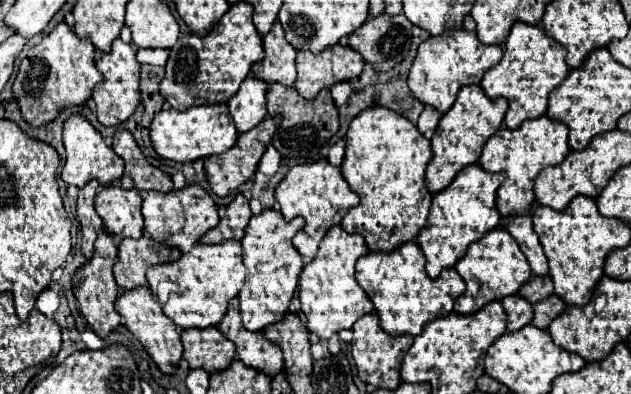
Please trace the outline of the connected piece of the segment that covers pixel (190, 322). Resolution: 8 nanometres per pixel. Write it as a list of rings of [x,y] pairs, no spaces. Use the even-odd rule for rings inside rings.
[[[197,243],[193,249],[185,255],[181,255],[179,261],[165,263],[151,267],[147,271],[149,289],[153,295],[159,295],[159,283],[171,281],[177,285],[177,291],[163,301],[163,313],[181,329],[207,329],[219,325],[227,311],[227,303],[239,295],[245,279],[247,279],[247,267],[243,265],[243,249],[241,243],[219,243],[219,245],[203,245]]]

